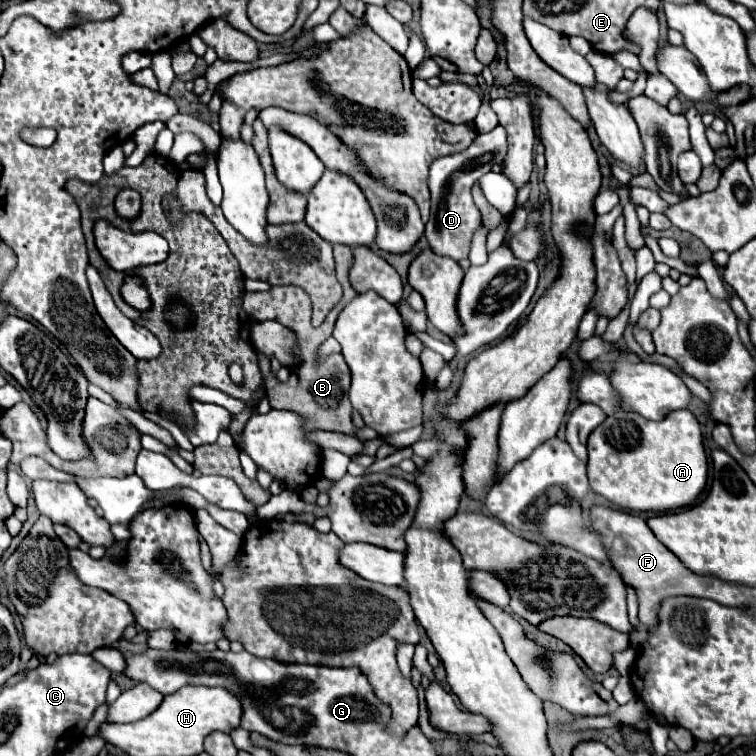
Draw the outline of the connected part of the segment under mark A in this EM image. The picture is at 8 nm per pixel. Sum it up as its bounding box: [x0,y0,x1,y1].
[587,409,707,511]

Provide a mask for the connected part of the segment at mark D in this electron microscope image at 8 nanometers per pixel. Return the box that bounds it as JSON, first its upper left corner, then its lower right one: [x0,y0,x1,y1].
[425,125,509,261]

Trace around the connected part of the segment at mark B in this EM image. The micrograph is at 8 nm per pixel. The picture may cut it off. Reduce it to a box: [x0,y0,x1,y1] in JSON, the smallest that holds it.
[265,245,357,435]

